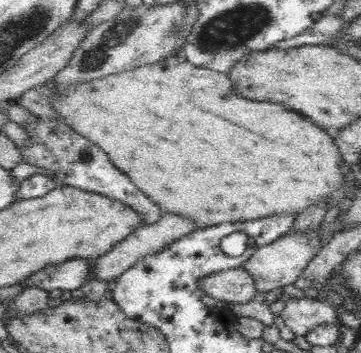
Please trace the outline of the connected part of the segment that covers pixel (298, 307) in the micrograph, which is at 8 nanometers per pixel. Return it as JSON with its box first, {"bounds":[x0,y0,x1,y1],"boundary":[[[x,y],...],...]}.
{"bounds":[280,296,338,336],"boundary":[[[311,296],[288,300],[280,316],[294,336],[304,336],[320,324],[338,322],[336,309],[331,302],[313,299]]]}

